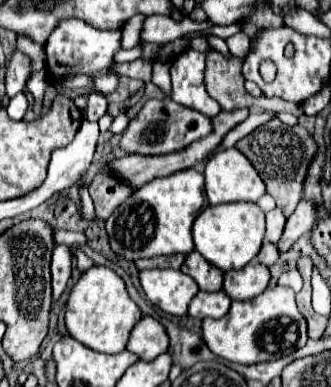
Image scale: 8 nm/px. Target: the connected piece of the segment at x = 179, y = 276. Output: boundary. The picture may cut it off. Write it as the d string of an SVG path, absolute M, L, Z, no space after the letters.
M144 269L140 271L140 285L146 297L170 315L186 315L188 303L198 293L192 277L176 269Z

